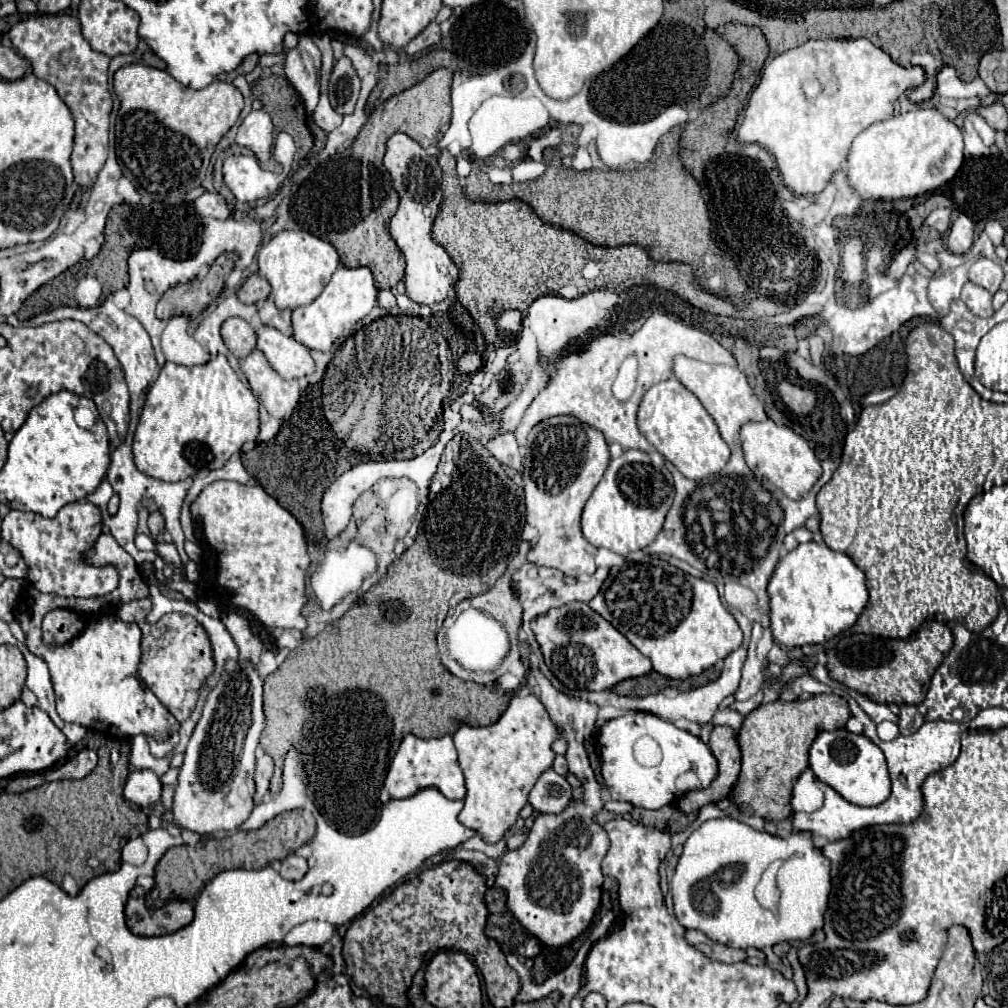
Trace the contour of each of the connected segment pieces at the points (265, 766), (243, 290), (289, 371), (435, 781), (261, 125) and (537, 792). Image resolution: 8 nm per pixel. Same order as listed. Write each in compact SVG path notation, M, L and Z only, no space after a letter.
M259 747L257 749L257 769L255 769L255 785L257 785L255 803L259 803L263 795L269 791L271 775L273 775L273 759Z
M251 275L239 289L237 289L237 297L241 303L253 303L253 305L261 305L271 293L271 285L259 277L259 275Z
M263 325L257 331L257 349L283 379L299 379L315 371L311 351L293 337L279 333L275 327Z
M405 735L399 751L389 765L385 779L385 793L389 795L389 799L409 799L427 787L435 787L447 799L461 801L465 797L463 773L457 763L457 751L451 735L439 739L419 739L415 735Z
M261 109L261 111L251 111L237 133L235 139L239 145L255 151L259 161L269 159L269 149L273 143L273 123L271 117Z
M553 769L543 771L529 793L529 805L537 813L561 813L569 801L571 785Z

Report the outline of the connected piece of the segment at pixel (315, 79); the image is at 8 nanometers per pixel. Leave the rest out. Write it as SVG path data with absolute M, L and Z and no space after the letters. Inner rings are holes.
M299 37L297 47L287 51L285 55L285 75L301 95L307 115L313 113L319 101L319 69L321 51L311 37Z

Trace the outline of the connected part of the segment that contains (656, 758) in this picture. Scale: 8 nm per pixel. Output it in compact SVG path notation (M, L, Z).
M629 713L607 721L599 729L599 747L601 775L609 793L615 801L627 801L633 807L653 811L671 805L679 797L675 781L685 771L697 773L701 789L717 777L717 761L709 747L653 713Z

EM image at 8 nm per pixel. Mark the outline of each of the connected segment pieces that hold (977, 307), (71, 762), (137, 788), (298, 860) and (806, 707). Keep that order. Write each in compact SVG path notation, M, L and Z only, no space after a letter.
M967 283L961 291L961 299L969 307L969 311L977 317L991 317L993 305L991 305L991 293L987 289L981 289L979 285Z
M81 749L73 755L73 759L67 759L63 765L59 765L59 777L57 779L83 779L89 775L97 765L97 753L91 749Z
M133 771L125 783L123 795L127 801L147 809L161 799L161 781L153 771Z
M291 853L281 861L281 877L283 879L299 881L299 879L303 879L305 873L307 873L307 859L305 857Z
M813 695L807 701L773 701L753 709L739 729L741 773L729 795L731 803L741 811L749 809L765 821L781 821L791 817L789 797L801 771L809 765L809 747L821 731L843 729L851 717L849 705L839 695Z

